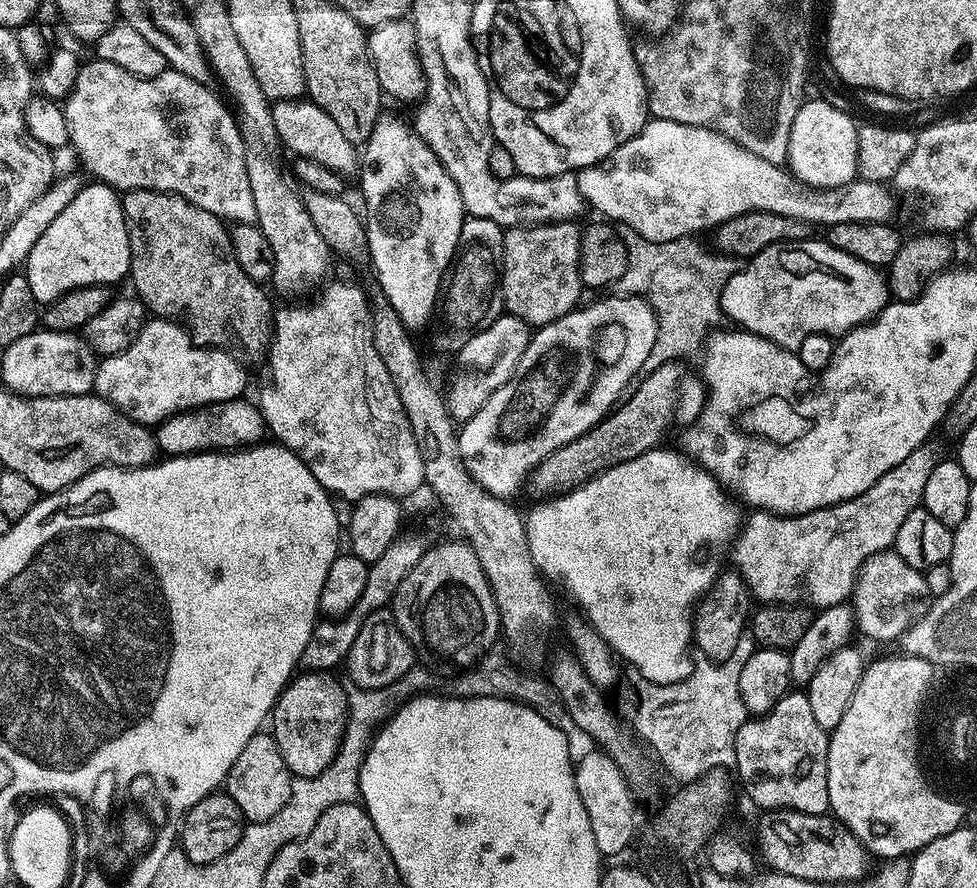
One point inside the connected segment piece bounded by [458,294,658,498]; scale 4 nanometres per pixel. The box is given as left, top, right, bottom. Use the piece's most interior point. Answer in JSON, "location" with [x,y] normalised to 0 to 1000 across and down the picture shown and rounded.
{"location":[586,416]}

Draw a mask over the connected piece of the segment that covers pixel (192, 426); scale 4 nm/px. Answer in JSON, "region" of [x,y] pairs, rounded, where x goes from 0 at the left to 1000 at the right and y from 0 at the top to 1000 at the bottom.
{"region":[[[254,448],[232,450],[221,455],[209,455],[205,459],[194,459],[171,468],[165,477],[159,479],[161,506],[169,515],[200,514],[207,509],[245,507],[271,494],[272,483],[265,458]]]}

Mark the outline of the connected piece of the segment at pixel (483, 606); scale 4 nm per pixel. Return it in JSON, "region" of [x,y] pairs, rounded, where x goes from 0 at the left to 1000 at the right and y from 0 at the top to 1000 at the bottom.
{"region":[[[478,610],[470,611],[439,616],[432,633],[407,660],[399,688],[411,714],[433,742],[435,739],[443,743],[438,744],[443,749],[464,748],[464,753],[478,755],[507,726],[504,724],[514,708],[493,633],[489,633],[489,624]]]}

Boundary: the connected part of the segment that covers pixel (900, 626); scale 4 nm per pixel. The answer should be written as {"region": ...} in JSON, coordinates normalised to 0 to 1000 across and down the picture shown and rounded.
{"region":[[[910,619],[893,626],[880,640],[870,680],[876,691],[876,706],[881,713],[885,712],[893,721],[920,722],[946,693],[950,675],[946,644],[923,633],[916,619]]]}

